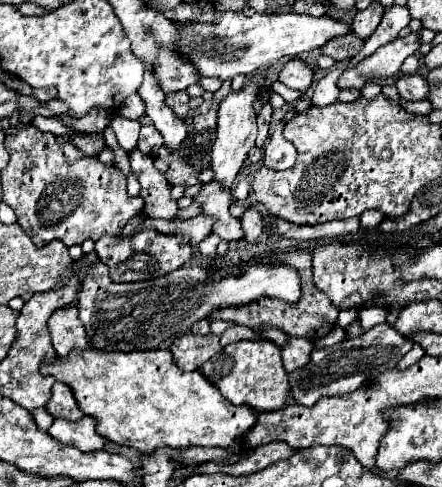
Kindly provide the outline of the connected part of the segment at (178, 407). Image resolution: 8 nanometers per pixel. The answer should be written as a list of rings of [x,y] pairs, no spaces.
[[[84,349],[84,353],[72,353],[72,357],[60,359],[54,363],[42,363],[40,373],[52,375],[62,383],[68,383],[78,399],[78,407],[96,417],[98,431],[114,443],[128,445],[140,453],[154,453],[156,447],[186,449],[186,447],[222,447],[232,455],[224,463],[238,463],[248,451],[242,445],[242,439],[256,423],[256,413],[248,405],[232,405],[220,395],[216,385],[206,381],[200,371],[182,371],[168,349],[154,349],[144,353],[96,353],[96,349]]]

